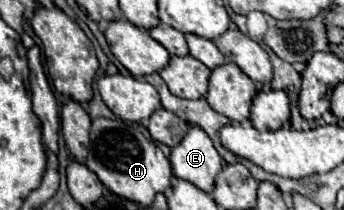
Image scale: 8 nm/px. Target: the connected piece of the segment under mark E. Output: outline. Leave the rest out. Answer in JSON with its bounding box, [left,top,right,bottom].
[170,125,222,193]

